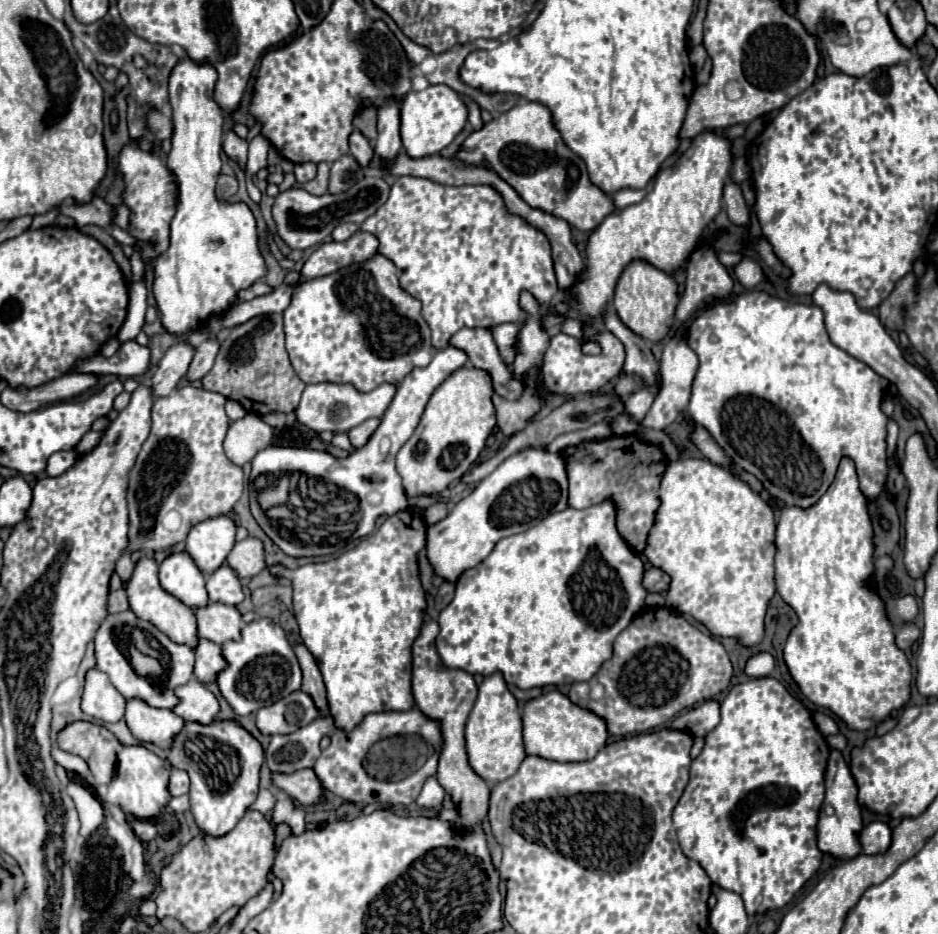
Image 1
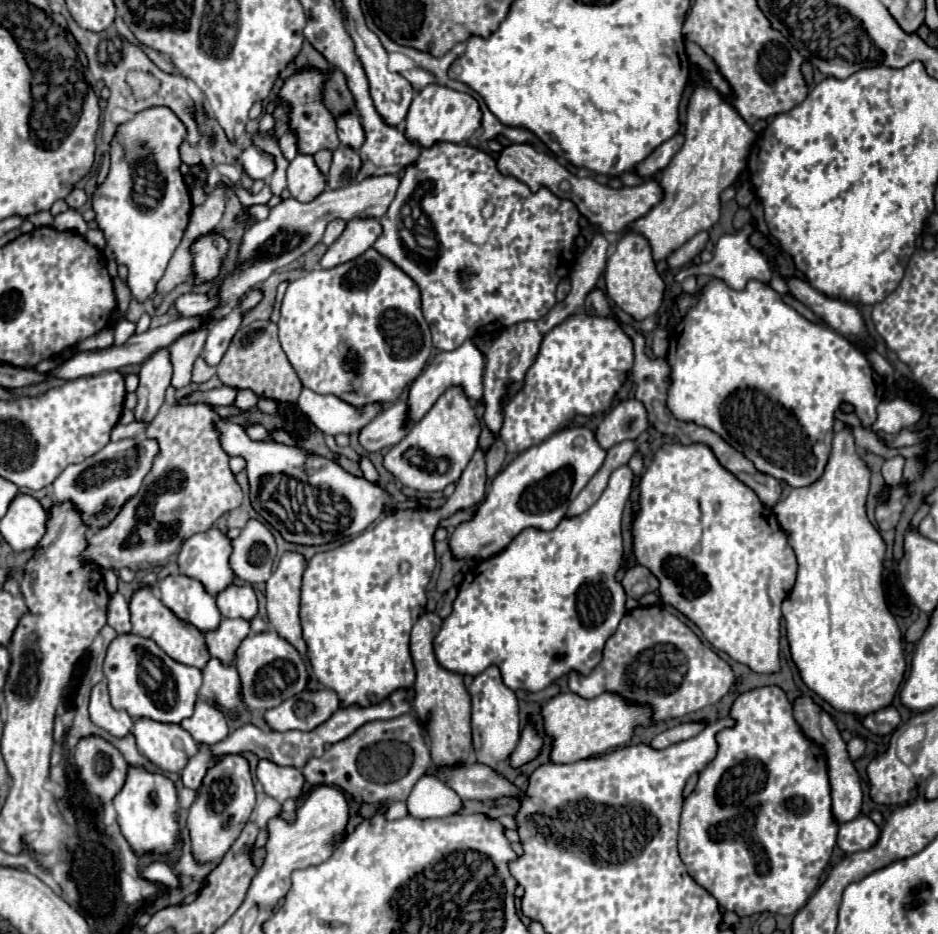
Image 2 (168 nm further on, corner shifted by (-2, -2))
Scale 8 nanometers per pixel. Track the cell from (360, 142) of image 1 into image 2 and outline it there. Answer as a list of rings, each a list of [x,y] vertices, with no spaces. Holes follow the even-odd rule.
[[[347,111],[337,119],[337,137],[343,145],[359,149],[365,141],[365,133],[361,131],[361,119],[357,119],[355,111]]]

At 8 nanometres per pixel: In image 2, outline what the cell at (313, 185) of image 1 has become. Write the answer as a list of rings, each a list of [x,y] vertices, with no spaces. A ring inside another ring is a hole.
[[[321,149],[313,157],[315,157],[317,167],[323,171],[323,175],[327,175],[329,173],[329,165],[331,165],[331,151],[329,149]]]

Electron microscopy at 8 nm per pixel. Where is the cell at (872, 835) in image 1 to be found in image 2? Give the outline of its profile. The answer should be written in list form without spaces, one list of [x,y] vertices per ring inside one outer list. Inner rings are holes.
[[[859,815],[847,823],[841,823],[837,833],[837,845],[845,853],[855,853],[869,849],[877,841],[877,837],[879,837],[877,825],[869,817]]]

